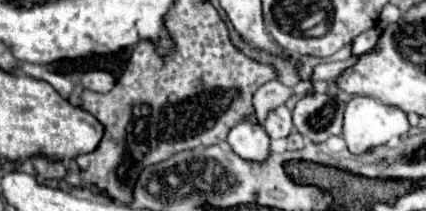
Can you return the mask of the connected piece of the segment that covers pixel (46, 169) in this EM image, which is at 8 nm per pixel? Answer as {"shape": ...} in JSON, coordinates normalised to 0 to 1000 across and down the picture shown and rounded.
{"shape":[[[77,744],[77,782],[87,801],[87,829],[101,848],[148,848],[153,839],[153,782],[143,763]]]}

